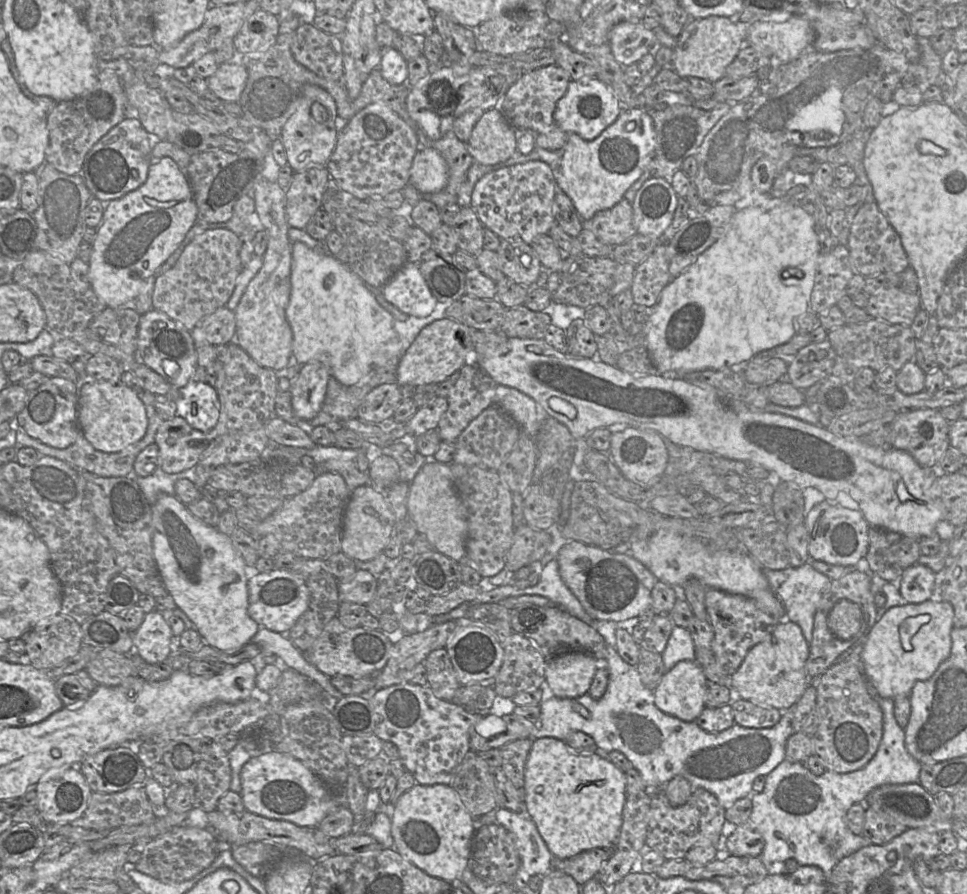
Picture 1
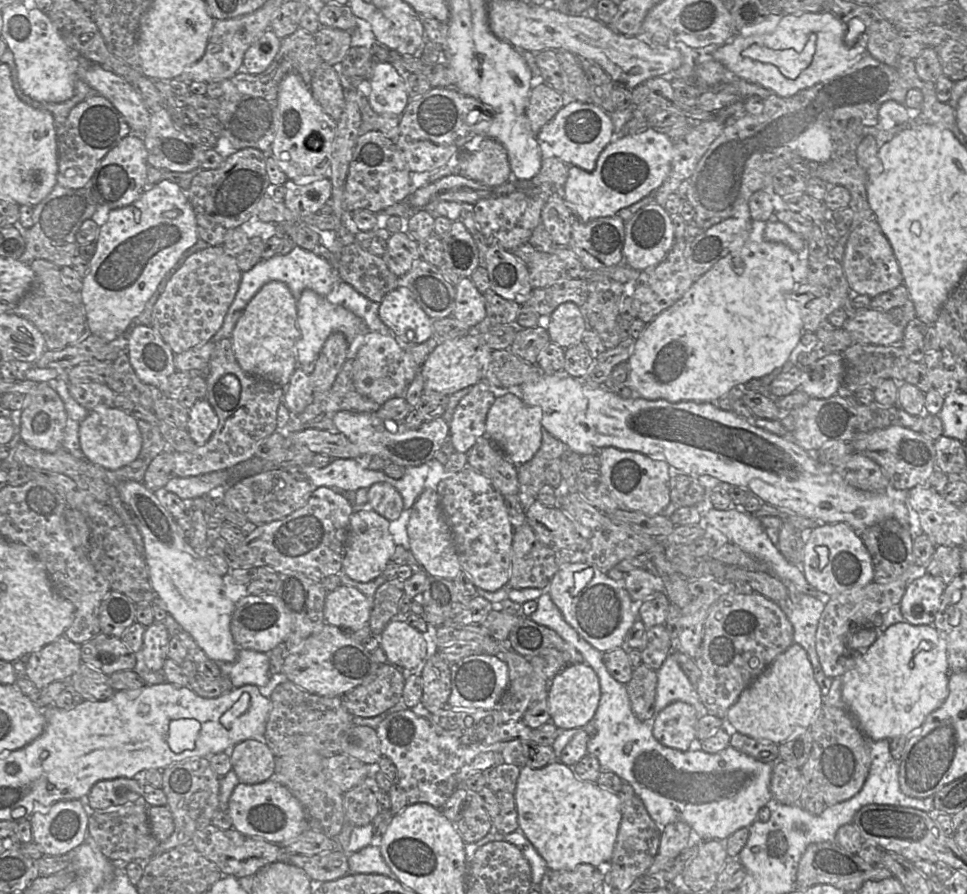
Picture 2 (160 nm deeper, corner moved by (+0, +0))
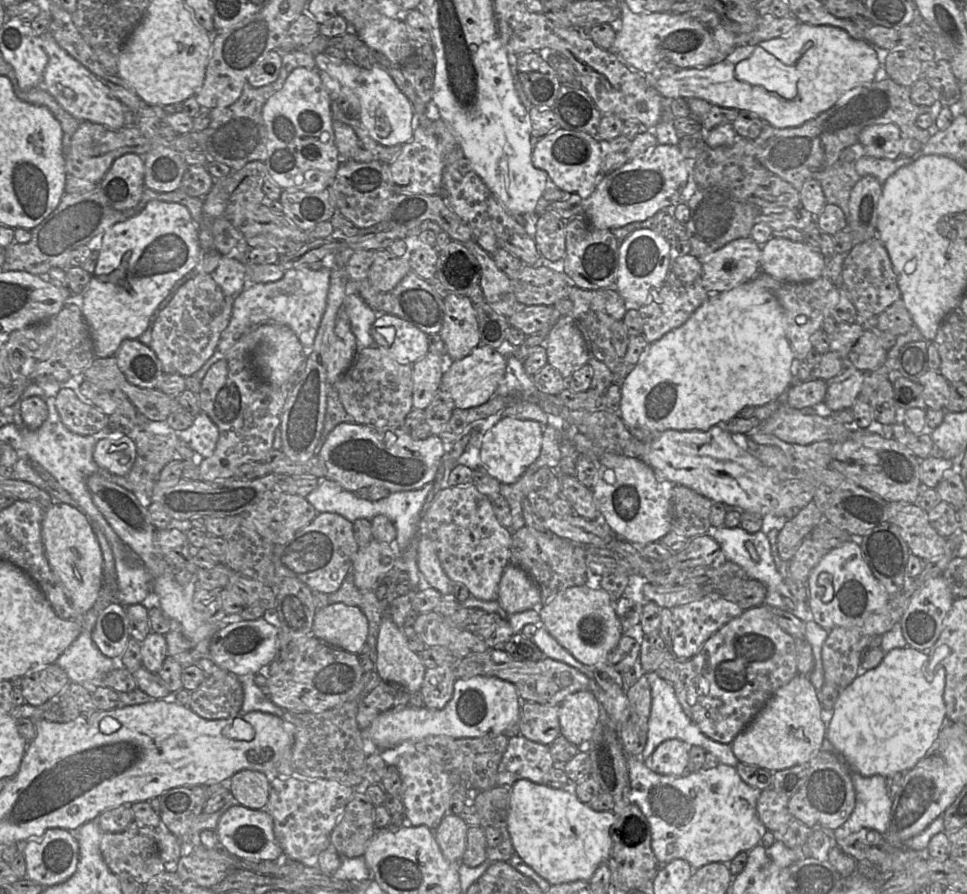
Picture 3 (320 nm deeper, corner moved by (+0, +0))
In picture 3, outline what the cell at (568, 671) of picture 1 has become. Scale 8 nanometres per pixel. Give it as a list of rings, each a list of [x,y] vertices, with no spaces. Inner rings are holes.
[[[590,690],[569,695],[559,705],[560,733],[579,749],[591,739],[602,708]]]

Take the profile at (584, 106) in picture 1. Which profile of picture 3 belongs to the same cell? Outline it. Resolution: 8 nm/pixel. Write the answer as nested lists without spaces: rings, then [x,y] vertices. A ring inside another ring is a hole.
[[[555,129],[540,139],[535,139],[532,161],[533,165],[545,171],[549,178],[561,190],[588,198],[594,191],[602,175],[604,159],[602,142],[585,132]]]

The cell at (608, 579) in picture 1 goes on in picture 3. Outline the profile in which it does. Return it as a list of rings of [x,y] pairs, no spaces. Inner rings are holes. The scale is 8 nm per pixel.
[[[573,586],[556,595],[540,609],[541,624],[572,656],[586,666],[607,663],[608,655],[618,645],[622,625],[609,594],[599,588]]]

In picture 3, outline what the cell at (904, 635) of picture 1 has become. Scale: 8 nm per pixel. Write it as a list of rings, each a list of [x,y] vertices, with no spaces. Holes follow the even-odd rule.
[[[908,646],[887,652],[881,663],[858,676],[844,688],[832,710],[826,728],[826,741],[850,766],[862,776],[881,775],[886,779],[903,774],[916,765],[931,748],[946,724],[944,703],[945,668],[938,665],[935,672],[926,672],[928,653]]]

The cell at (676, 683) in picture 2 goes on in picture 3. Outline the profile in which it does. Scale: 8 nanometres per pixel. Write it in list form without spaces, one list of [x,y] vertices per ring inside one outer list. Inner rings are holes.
[[[637,660],[633,667],[631,668],[637,675],[646,676],[651,687],[651,712],[648,724],[648,736],[645,748],[641,754],[642,760],[646,763],[651,757],[655,749],[663,741],[668,739],[679,739],[690,746],[700,746],[706,750],[706,752],[716,756],[720,764],[725,764],[736,768],[738,760],[734,755],[732,747],[730,744],[723,744],[716,742],[708,737],[706,737],[695,723],[688,717],[688,715],[683,710],[681,704],[679,703],[677,696],[675,694],[674,687],[668,681],[660,678],[656,673],[650,672],[646,673],[640,663]]]

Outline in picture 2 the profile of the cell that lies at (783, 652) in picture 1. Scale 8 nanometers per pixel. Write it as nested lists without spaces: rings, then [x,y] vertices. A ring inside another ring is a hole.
[[[795,642],[767,667],[728,710],[726,720],[736,732],[755,740],[768,740],[778,746],[797,730],[809,729],[822,705],[822,695],[815,680],[811,662],[806,651]]]

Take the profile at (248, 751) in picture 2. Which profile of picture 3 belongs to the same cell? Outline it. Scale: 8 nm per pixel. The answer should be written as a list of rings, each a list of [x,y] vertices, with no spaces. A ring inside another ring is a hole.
[[[241,770],[227,782],[237,804],[250,809],[264,809],[269,798],[268,776],[256,770]]]

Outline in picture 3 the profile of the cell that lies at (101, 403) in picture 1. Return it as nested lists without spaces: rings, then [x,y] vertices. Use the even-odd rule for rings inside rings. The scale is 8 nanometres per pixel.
[[[106,429],[98,439],[93,450],[93,460],[100,469],[116,475],[125,475],[136,458],[134,439],[122,432]]]

